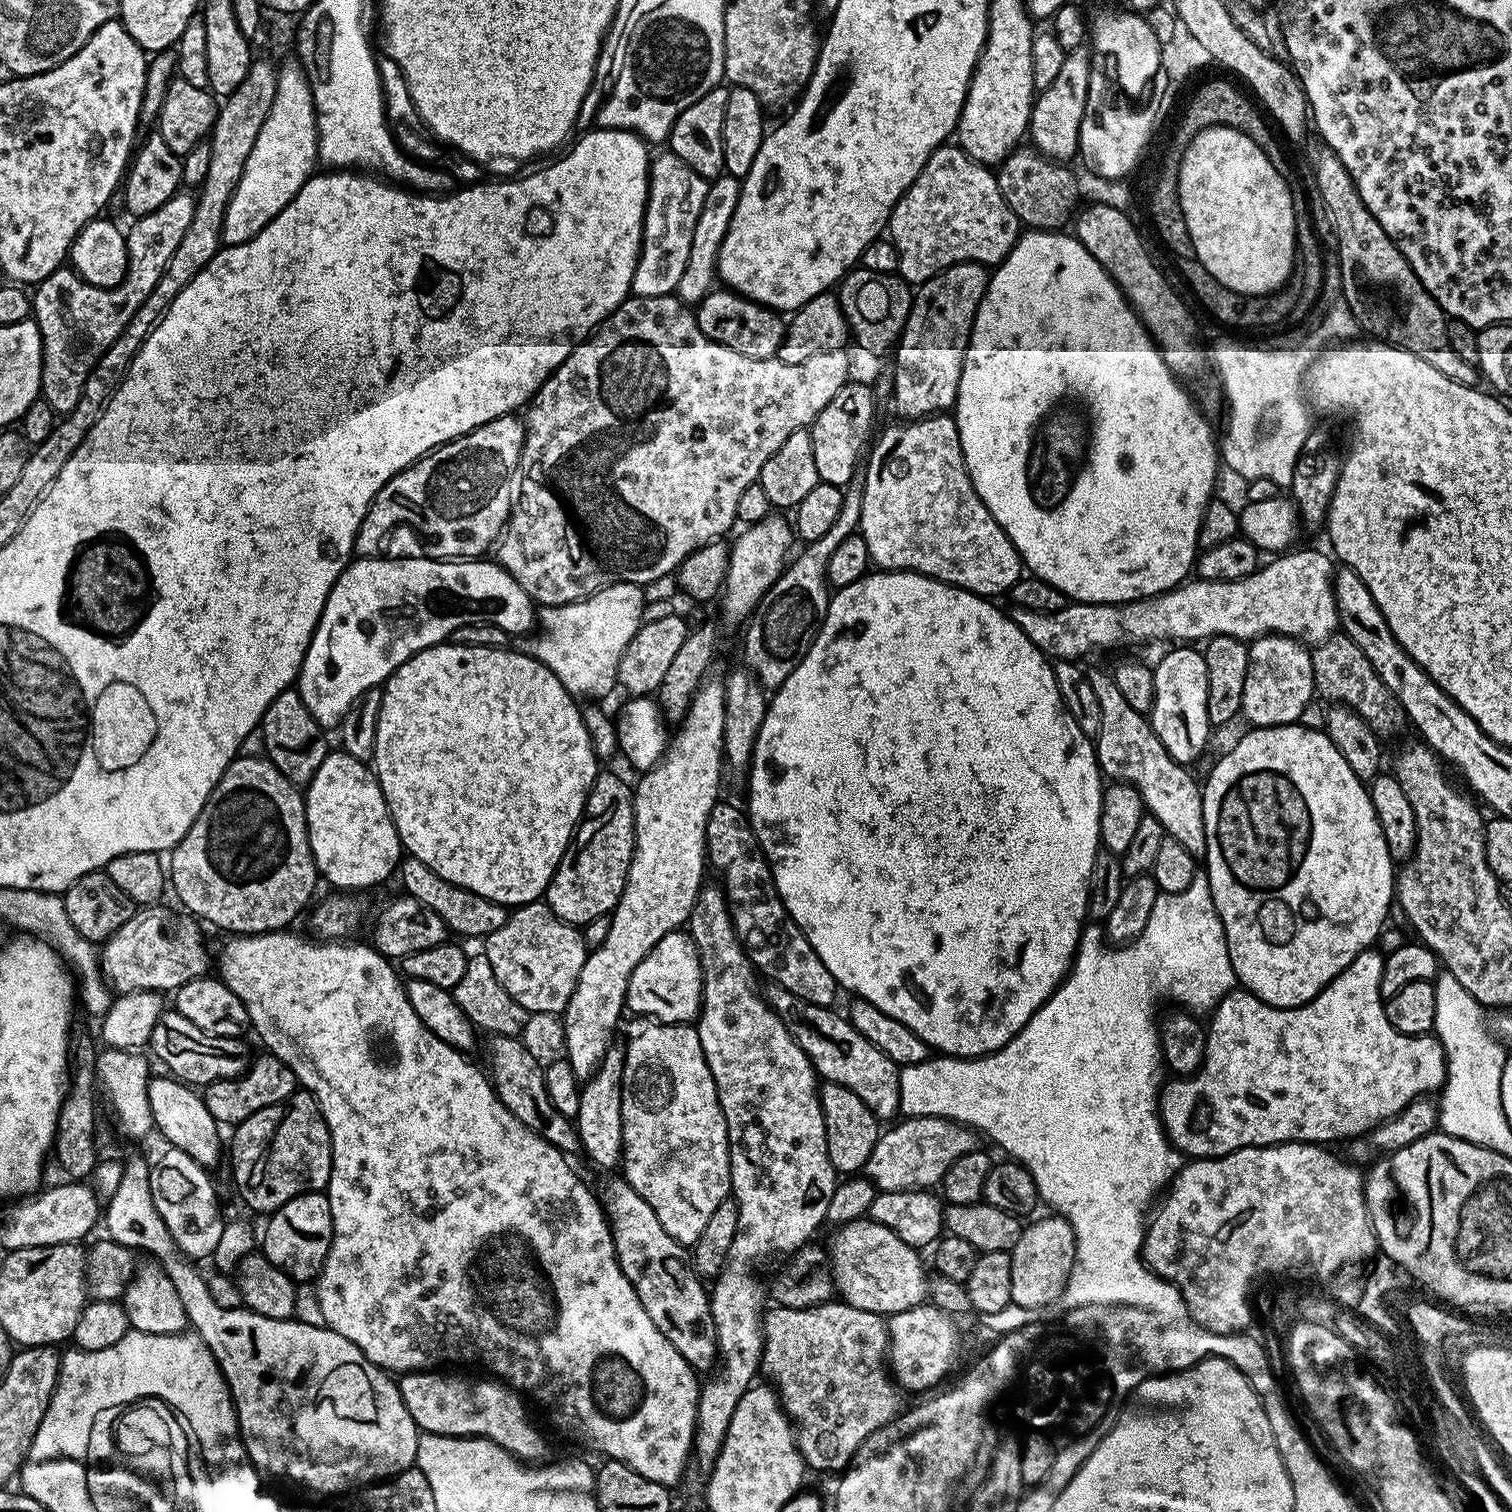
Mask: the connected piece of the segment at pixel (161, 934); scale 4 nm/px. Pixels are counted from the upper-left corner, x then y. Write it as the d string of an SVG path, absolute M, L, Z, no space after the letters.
M141 907L130 918L130 922L126 922L126 926L105 940L99 949L104 979L117 993L168 994L198 976L209 975L208 948L204 945L197 917L183 911L171 912L164 907Z

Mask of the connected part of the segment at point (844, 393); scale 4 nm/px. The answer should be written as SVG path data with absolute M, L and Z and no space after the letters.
M844 384L842 390L838 390L838 394L830 398L830 406L822 409L815 422L810 425L814 442L814 466L818 470L821 484L833 484L844 488L858 475L862 457L874 436L872 423L876 420L877 393L873 392L864 384Z

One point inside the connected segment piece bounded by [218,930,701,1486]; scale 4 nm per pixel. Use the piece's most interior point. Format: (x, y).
(458, 1233)

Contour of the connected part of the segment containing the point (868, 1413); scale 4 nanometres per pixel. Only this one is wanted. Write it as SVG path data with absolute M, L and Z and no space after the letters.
M829 1302L809 1308L781 1308L764 1314L764 1356L760 1359L763 1379L775 1388L780 1405L794 1425L796 1445L805 1465L816 1472L836 1472L848 1467L856 1451L882 1426L902 1411L901 1389L890 1375L888 1322L881 1313L862 1310L846 1302Z

